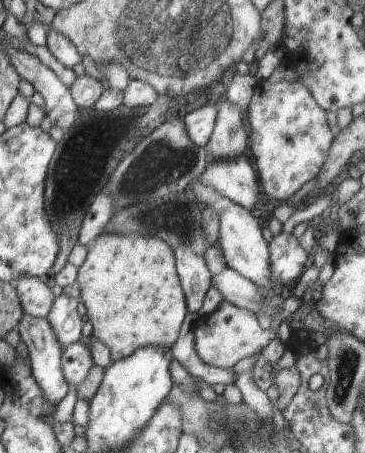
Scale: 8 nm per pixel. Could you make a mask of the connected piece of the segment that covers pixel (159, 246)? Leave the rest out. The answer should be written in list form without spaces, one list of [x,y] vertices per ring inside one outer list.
[[[102,232],[88,246],[88,254],[78,267],[77,281],[87,313],[84,318],[92,324],[92,336],[103,342],[114,361],[130,356],[136,349],[147,346],[171,348],[179,335],[187,310],[185,292],[178,278],[175,252],[161,238],[140,233]]]

